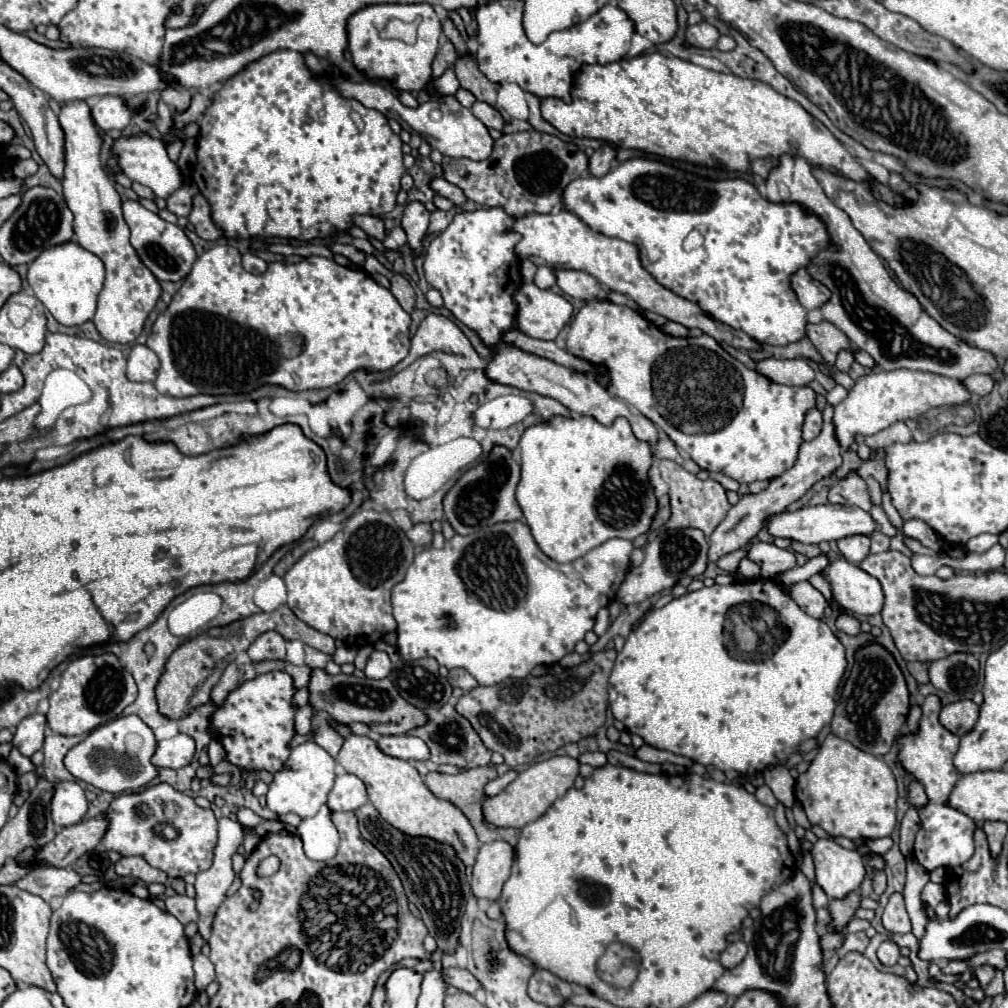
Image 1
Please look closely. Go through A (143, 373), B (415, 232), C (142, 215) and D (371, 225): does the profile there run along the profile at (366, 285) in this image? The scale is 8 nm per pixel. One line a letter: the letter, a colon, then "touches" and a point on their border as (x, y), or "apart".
A: touches (158, 360)
B: apart
C: touches (190, 268)
D: apart

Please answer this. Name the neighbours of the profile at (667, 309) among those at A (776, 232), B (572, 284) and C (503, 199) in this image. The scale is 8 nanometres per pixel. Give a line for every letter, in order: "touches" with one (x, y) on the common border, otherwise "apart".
A: touches (658, 281)
B: touches (586, 273)
C: touches (532, 214)

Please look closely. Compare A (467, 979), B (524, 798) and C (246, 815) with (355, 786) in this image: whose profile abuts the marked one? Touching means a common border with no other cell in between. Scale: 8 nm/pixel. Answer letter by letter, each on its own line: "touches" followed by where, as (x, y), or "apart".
A: apart
B: apart
C: apart

